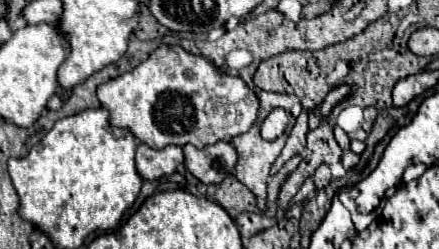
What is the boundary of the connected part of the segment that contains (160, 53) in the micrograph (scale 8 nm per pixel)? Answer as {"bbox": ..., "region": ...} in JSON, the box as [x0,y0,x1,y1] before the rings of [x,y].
{"bbox":[97,47,259,149],"region":[[[159,47],[149,55],[147,61],[139,63],[135,69],[113,77],[97,87],[97,99],[109,111],[109,123],[121,129],[129,129],[139,141],[153,149],[163,149],[167,145],[195,145],[203,149],[217,141],[229,141],[241,133],[247,133],[257,119],[259,101],[255,93],[243,83],[241,77],[231,77],[217,71],[209,61],[181,47]]]}

